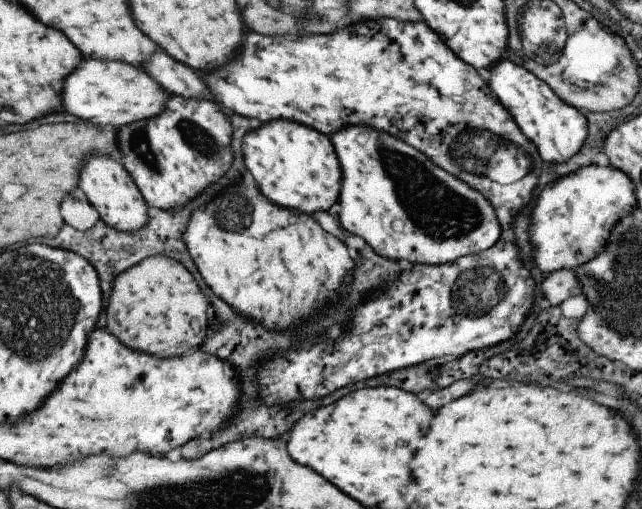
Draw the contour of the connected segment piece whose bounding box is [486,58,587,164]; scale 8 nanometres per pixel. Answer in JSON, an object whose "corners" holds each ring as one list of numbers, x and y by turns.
{"corners":[[502,58,488,71,486,84,489,90,493,92,497,102,508,111,508,116,513,118,519,130,533,143,540,158,562,164,581,150,587,136,587,120,582,111,565,104,534,74,507,59]]}

